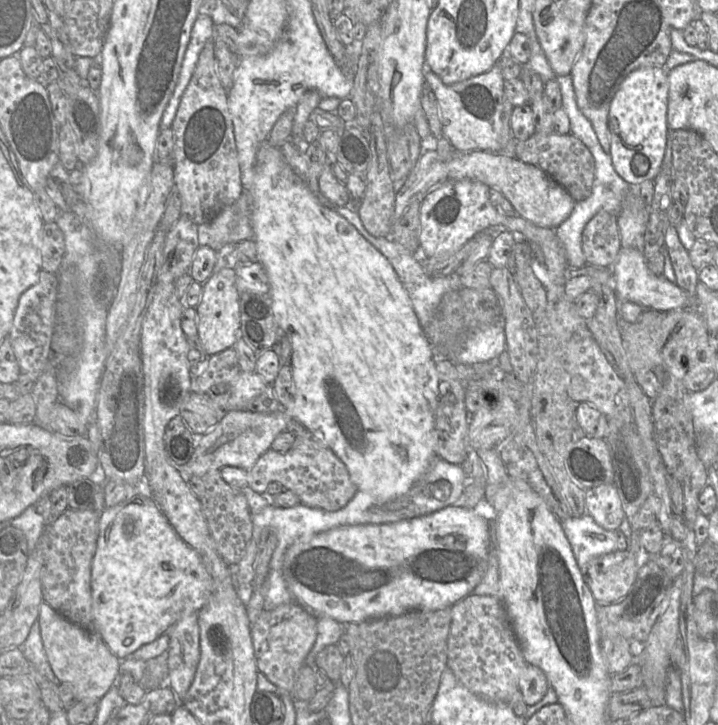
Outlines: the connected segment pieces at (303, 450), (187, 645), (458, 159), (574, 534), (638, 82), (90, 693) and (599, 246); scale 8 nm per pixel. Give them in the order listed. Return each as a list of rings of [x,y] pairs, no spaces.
[[[308,429],[295,438],[289,451],[267,451],[248,472],[248,485],[259,494],[265,494],[271,482],[278,482],[285,489],[297,494],[301,504],[326,511],[342,509],[358,491],[343,462]]]
[[[198,613],[183,615],[165,634],[170,642],[167,650],[168,681],[181,701],[188,692],[200,659]]]
[[[475,150],[454,155],[448,174],[449,180],[476,180],[501,191],[517,215],[540,227],[557,228],[570,216],[576,203],[563,186],[540,168],[501,153]]]
[[[590,514],[560,521],[583,575],[593,558],[618,550],[616,531],[602,528]]]
[[[641,68],[625,78],[611,102],[608,117],[611,137],[609,154],[615,171],[631,186],[654,180],[662,168],[669,136],[668,92],[665,68]]]
[[[42,602],[37,621],[50,666],[61,682],[69,684],[78,701],[100,701],[117,685],[121,660],[104,643],[99,634],[75,624]]]
[[[600,210],[586,224],[582,233],[582,250],[586,265],[611,267],[621,250],[618,215]]]

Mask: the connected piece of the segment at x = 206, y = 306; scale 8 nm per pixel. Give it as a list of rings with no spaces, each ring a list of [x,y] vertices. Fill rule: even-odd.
[[[222,269],[214,272],[203,283],[203,293],[197,312],[197,335],[208,356],[233,348],[241,336],[239,291],[236,287],[235,269]]]

